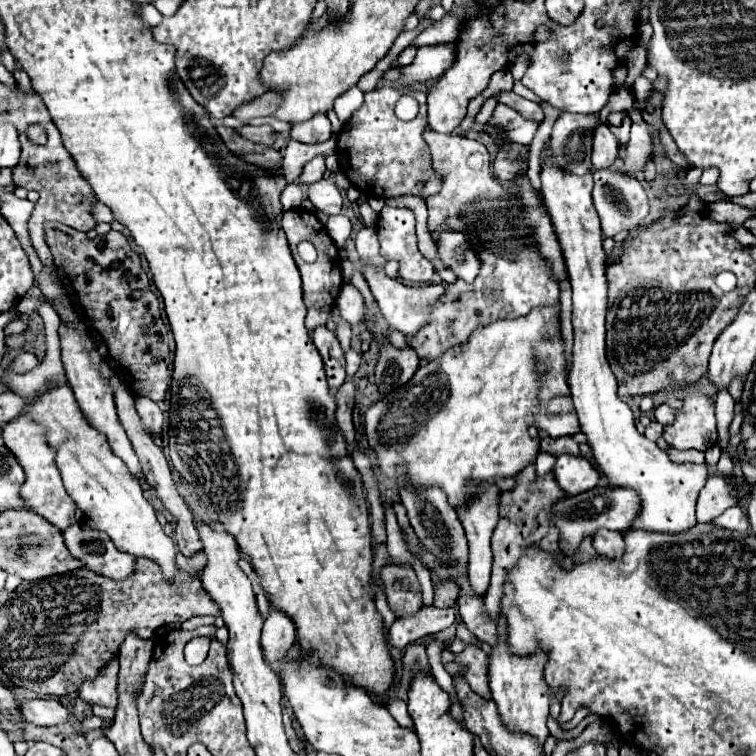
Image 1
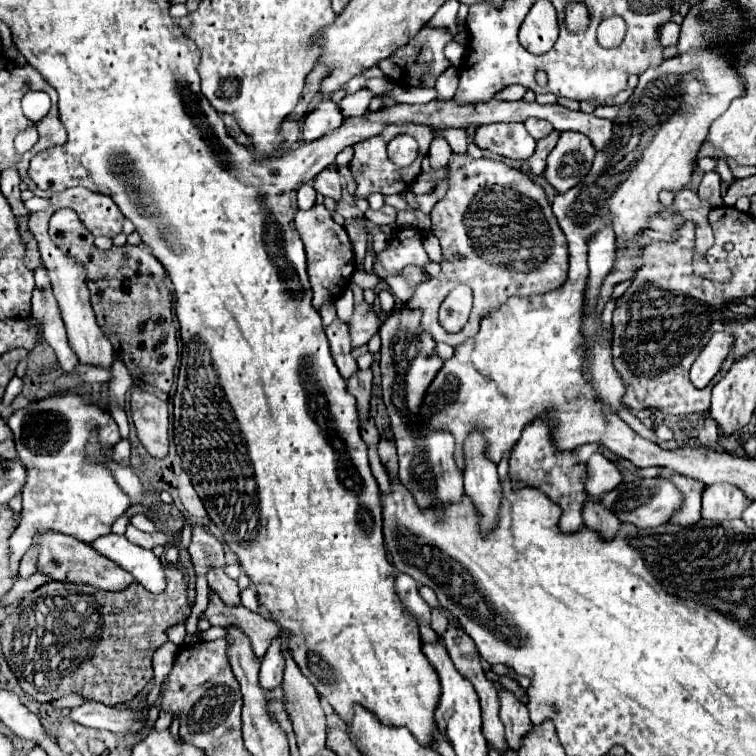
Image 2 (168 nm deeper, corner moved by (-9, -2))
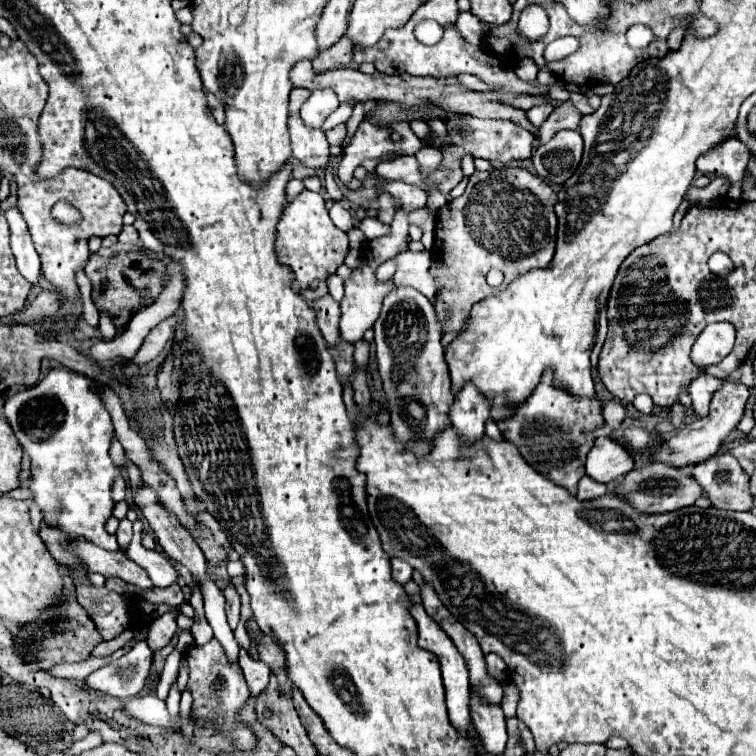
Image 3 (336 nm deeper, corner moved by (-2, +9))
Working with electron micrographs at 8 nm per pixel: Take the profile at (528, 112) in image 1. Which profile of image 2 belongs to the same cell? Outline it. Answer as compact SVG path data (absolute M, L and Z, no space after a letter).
M531 118L531 120L527 120L527 122L525 122L525 128L529 130L529 134L533 134L535 140L549 136L551 130L553 130L553 126L551 126L547 120L539 120L539 118Z

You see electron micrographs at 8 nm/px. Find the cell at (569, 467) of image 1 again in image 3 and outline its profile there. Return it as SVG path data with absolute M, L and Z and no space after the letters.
M598 437L596 445L588 453L586 475L600 483L612 483L634 469L630 451L612 437Z

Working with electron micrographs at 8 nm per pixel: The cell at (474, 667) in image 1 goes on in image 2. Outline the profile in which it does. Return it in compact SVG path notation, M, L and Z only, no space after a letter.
M493 682L493 684L495 684L495 690L499 694L499 704L501 704L499 718L505 724L507 744L511 746L511 750L517 750L519 742L521 742L521 736L531 728L527 706L513 692L503 688L501 682Z

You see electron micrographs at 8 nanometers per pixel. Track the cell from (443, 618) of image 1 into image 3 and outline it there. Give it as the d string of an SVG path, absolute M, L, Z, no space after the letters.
M392 557L392 579L398 581L400 585L404 585L406 581L412 579L412 567L406 561Z

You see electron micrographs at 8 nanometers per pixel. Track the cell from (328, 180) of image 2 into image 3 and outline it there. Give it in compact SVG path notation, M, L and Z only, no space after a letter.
M288 115L288 129L292 139L292 153L294 157L314 169L326 169L330 161L328 141L320 129L308 129L300 115Z

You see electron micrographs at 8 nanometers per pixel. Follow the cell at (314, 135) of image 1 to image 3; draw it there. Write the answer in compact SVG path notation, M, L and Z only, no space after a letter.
M316 89L312 91L310 99L302 105L300 115L308 127L320 127L324 119L338 109L338 97L332 93L332 89Z

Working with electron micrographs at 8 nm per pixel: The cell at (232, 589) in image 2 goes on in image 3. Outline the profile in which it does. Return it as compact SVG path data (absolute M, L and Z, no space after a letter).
M228 583L224 589L224 597L226 597L226 615L228 615L228 625L232 627L232 631L236 629L238 621L240 621L240 597L236 593L236 589Z

